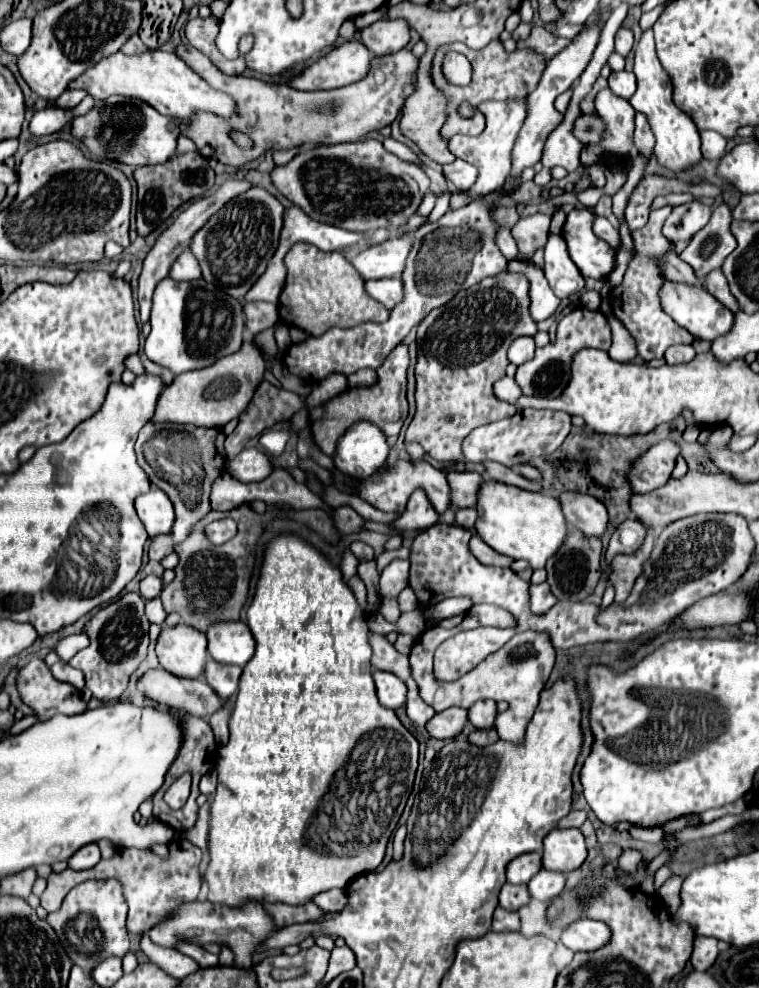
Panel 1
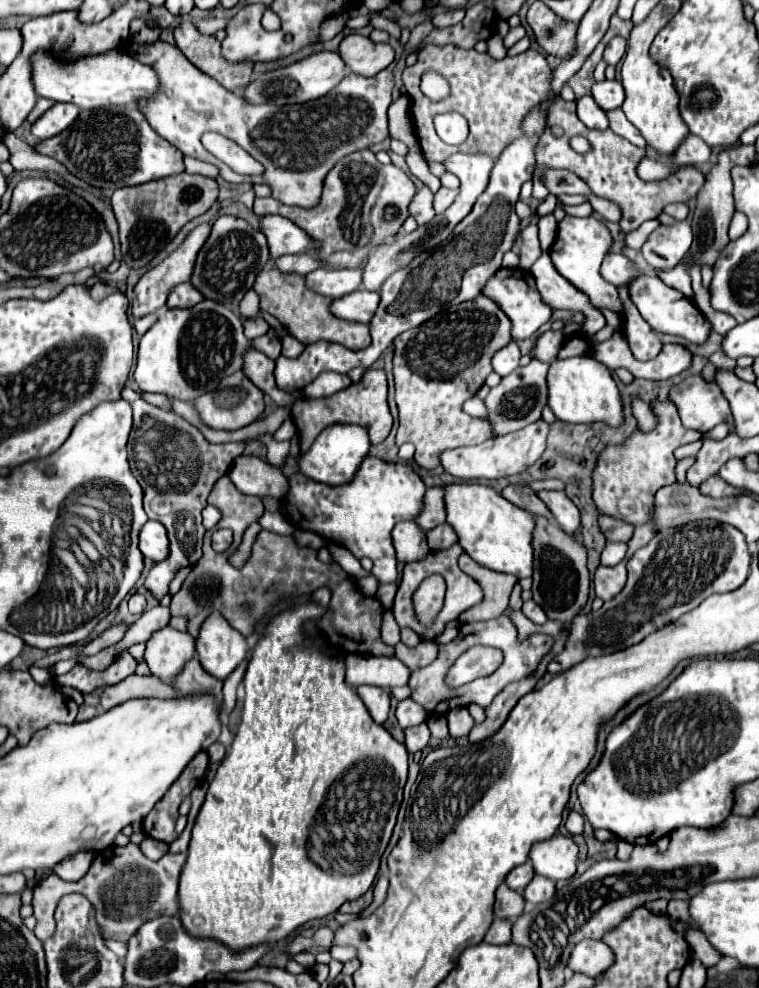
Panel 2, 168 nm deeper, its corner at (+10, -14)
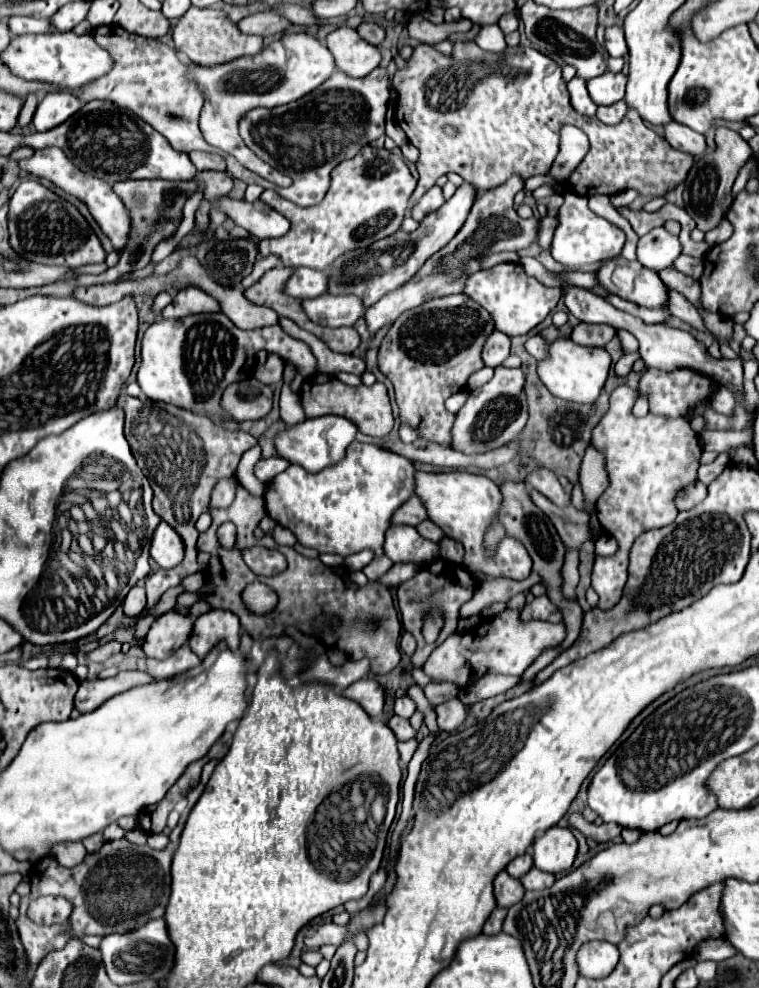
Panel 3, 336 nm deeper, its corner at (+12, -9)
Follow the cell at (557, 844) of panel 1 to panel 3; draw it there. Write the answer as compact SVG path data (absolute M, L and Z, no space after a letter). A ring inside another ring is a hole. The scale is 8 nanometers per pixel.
M554 826L546 830L536 842L532 844L534 866L544 872L560 874L572 868L574 856L578 850L578 842L568 828Z

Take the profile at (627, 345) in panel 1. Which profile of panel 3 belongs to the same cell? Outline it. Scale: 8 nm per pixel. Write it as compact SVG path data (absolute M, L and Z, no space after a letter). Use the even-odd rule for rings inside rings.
M620 384L610 396L608 412L604 414L604 418L596 424L596 428L592 432L592 446L596 446L598 450L604 452L606 466L608 466L608 478L610 478L608 488L596 502L596 514L598 514L602 528L618 540L618 552L614 556L608 556L608 558L596 556L594 558L592 588L596 590L596 594L600 598L598 600L600 610L614 608L614 604L622 596L624 584L628 580L628 554L630 554L634 540L642 532L648 532L652 528L662 528L676 520L678 508L674 504L674 498L680 490L684 490L686 486L696 482L696 472L700 466L702 448L698 444L698 434L690 428L690 422L686 418L672 420L672 418L662 418L662 416L654 416L654 414L648 414L646 418L636 418L632 414L632 406L634 406L636 398L638 398L636 390L628 388L626 384Z

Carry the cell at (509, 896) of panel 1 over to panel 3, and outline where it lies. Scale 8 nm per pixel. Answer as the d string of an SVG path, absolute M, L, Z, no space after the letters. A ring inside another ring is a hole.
M502 870L494 878L494 896L496 896L498 906L510 908L522 900L524 886L518 878L512 878L510 874L506 874L506 870Z

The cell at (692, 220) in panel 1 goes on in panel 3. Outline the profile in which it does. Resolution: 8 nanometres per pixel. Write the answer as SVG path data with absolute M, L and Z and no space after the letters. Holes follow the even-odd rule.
M664 228L650 230L650 234L642 236L638 242L638 262L654 272L672 266L680 254L682 244L678 236L668 234Z

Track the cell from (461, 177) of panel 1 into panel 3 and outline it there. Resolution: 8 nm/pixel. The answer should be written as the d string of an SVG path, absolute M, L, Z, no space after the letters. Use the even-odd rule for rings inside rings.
M432 186L414 206L412 206L412 218L416 222L420 222L424 216L428 216L430 212L438 210L444 204L444 196L442 196L442 188L440 186Z

